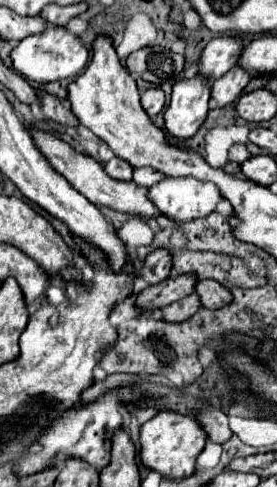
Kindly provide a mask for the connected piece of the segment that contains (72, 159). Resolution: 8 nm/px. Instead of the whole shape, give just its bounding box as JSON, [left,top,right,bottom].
[26,128,162,218]

